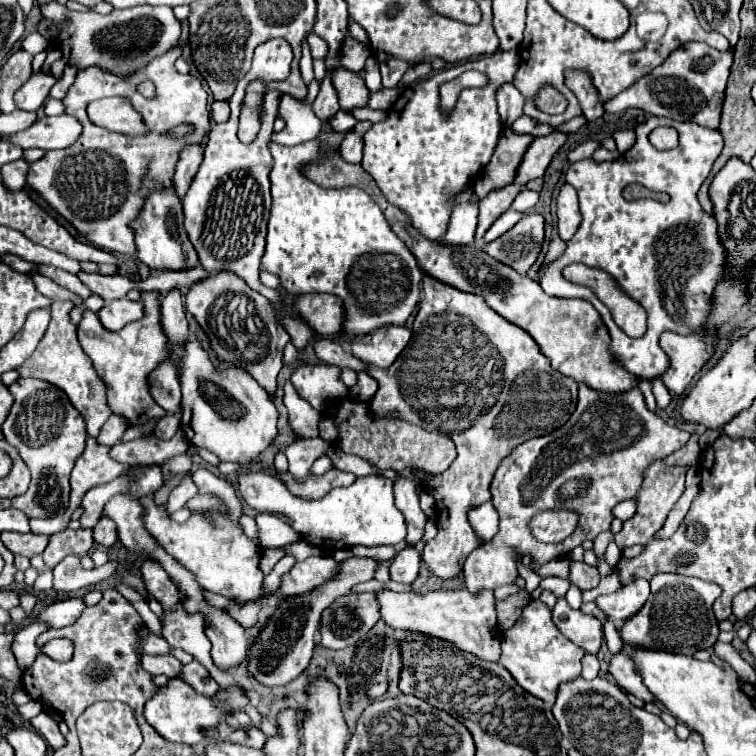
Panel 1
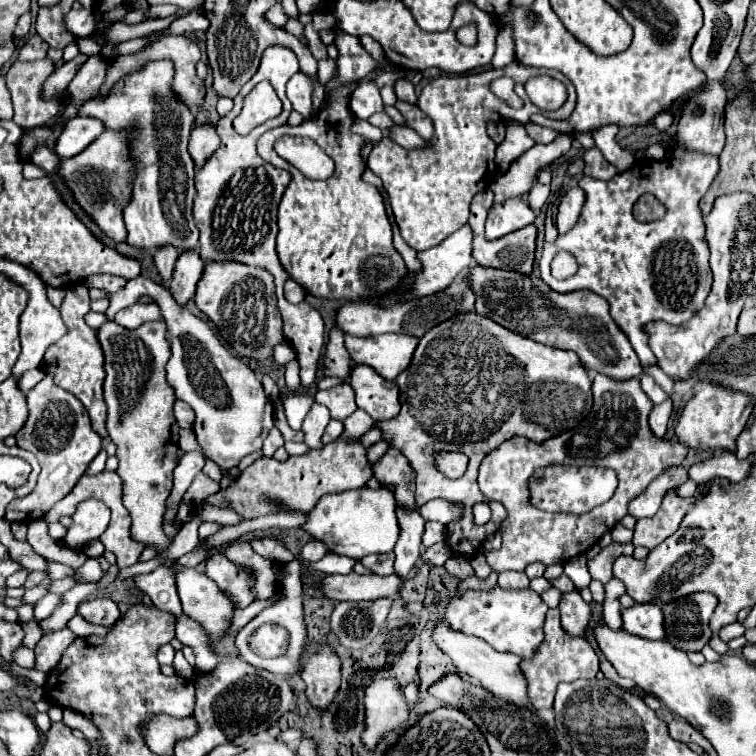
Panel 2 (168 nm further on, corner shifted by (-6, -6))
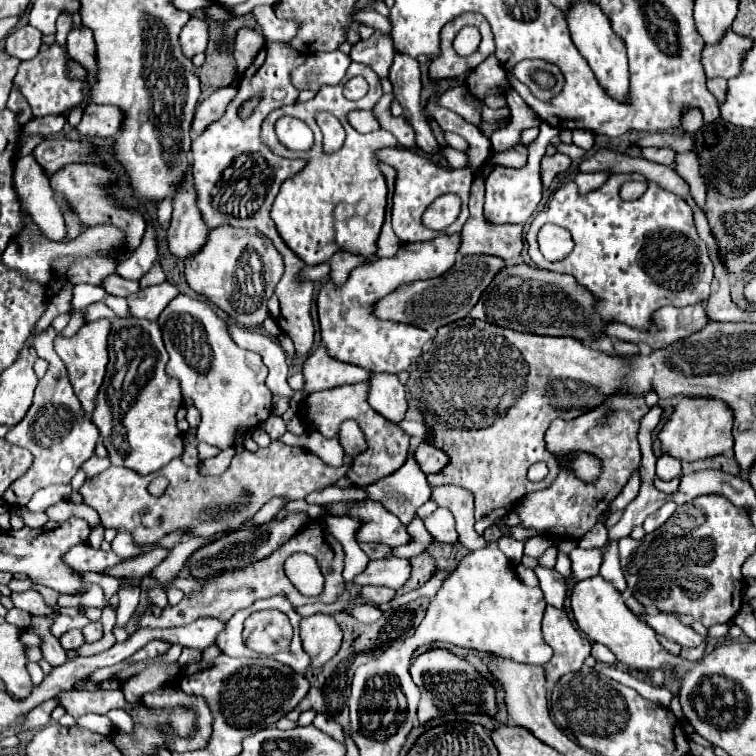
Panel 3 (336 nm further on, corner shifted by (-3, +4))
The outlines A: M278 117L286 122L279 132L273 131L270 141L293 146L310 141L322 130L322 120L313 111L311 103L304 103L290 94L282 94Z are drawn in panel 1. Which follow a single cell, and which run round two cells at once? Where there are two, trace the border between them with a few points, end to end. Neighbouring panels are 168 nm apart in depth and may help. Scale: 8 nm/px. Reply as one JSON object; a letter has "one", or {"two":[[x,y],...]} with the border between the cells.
{"A":"one"}

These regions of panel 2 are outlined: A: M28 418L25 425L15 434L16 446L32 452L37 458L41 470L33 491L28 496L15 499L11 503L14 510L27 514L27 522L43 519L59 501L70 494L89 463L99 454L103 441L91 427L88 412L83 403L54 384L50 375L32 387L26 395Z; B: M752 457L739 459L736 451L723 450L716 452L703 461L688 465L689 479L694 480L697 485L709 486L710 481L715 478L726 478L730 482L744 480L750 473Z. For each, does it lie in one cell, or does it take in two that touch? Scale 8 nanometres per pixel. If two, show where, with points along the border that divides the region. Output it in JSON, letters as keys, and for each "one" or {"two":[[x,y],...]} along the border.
{"A":"one","B":"one"}

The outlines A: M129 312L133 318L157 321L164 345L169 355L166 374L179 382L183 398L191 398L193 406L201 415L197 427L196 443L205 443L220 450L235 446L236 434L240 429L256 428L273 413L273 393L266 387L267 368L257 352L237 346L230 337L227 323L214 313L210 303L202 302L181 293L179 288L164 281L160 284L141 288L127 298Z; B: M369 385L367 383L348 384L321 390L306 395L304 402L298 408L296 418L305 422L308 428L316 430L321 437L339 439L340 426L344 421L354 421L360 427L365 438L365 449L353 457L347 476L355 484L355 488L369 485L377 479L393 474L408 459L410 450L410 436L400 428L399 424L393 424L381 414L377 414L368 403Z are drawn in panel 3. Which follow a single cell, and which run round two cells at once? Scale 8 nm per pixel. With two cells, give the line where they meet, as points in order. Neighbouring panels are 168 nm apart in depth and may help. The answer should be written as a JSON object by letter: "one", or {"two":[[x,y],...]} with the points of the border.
{"A":{"two":[[180,293],[163,308],[157,317],[157,321]]},"B":"one"}

